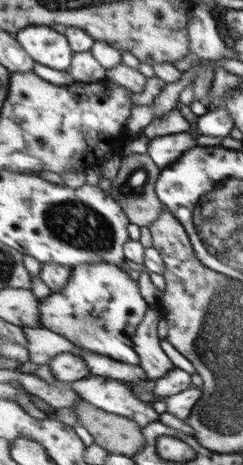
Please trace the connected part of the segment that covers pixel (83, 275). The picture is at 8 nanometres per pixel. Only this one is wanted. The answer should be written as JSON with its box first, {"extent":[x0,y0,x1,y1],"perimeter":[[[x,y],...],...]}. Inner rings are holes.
{"extent":[41,261,150,365],"perimeter":[[[103,261],[102,263],[84,263],[82,265],[77,265],[76,268],[72,269],[72,276],[70,276],[70,280],[68,280],[68,285],[66,285],[66,288],[62,291],[51,292],[48,297],[45,297],[46,299],[41,301],[41,325],[44,328],[60,333],[60,335],[65,335],[74,345],[77,345],[77,348],[80,349],[80,353],[86,350],[87,352],[96,352],[100,355],[111,357],[112,359],[122,363],[140,365],[141,359],[139,353],[135,350],[134,337],[137,329],[139,329],[139,325],[145,318],[144,315],[146,315],[146,311],[150,309],[148,303],[144,301],[144,297],[140,295],[141,289],[141,287],[138,287],[138,283],[130,277],[130,273],[122,271],[118,265],[114,265],[113,263],[106,263]]]}

